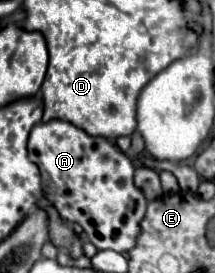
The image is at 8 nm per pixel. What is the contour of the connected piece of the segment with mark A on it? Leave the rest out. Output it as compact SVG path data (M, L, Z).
M48 121L38 123L30 131L28 137L28 157L38 165L40 177L42 177L42 191L44 197L56 207L58 215L66 223L78 223L88 241L98 249L114 249L116 253L128 253L134 245L138 235L142 233L140 221L146 215L146 197L144 193L134 185L134 165L132 161L110 141L104 137L90 137L82 129L70 125L68 121Z

